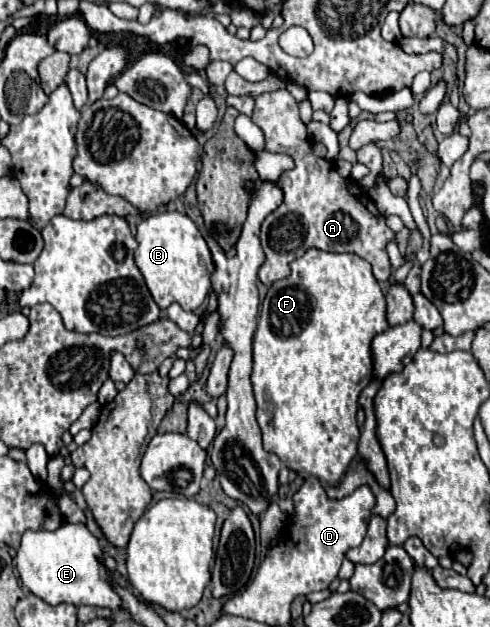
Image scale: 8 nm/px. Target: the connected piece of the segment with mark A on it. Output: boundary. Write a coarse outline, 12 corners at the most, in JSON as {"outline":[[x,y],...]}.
{"outline":[[286,88],[259,95],[266,151],[296,167],[262,223],[270,287],[316,247],[388,281],[396,239],[358,183],[312,153]]}

